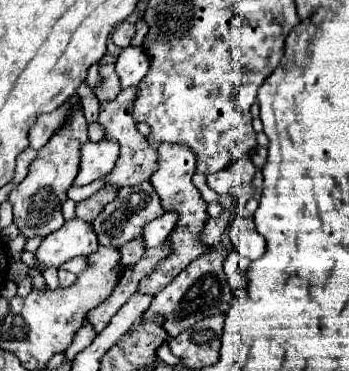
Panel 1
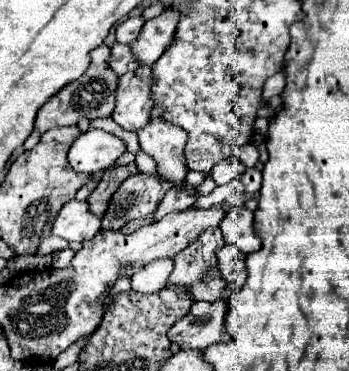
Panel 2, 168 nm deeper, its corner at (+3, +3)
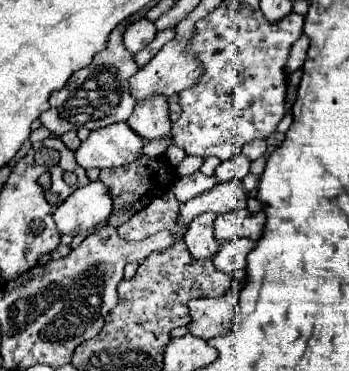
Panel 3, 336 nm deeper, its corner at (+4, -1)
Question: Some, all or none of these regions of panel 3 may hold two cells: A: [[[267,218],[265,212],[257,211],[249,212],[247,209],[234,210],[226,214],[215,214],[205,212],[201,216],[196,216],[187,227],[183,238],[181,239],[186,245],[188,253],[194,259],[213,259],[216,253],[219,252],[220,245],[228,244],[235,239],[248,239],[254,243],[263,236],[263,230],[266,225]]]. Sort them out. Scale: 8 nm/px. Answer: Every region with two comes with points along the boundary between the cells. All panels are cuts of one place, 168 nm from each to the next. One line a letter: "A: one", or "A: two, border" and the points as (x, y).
A: two, border (217, 215), (212, 224), (213, 236), (220, 244)

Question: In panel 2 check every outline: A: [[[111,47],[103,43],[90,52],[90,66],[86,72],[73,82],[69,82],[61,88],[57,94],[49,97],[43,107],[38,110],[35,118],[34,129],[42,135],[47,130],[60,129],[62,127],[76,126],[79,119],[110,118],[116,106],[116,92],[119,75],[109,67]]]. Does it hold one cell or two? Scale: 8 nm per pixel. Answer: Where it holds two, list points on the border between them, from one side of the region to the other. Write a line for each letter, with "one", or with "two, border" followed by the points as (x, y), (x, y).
A: one

